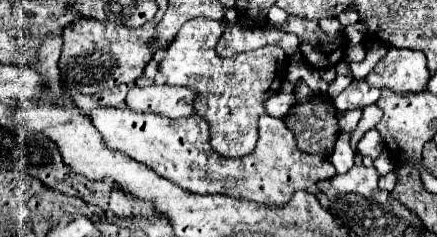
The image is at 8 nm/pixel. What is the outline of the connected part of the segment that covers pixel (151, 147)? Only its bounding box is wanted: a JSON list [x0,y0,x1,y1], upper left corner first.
[90,106,336,206]

